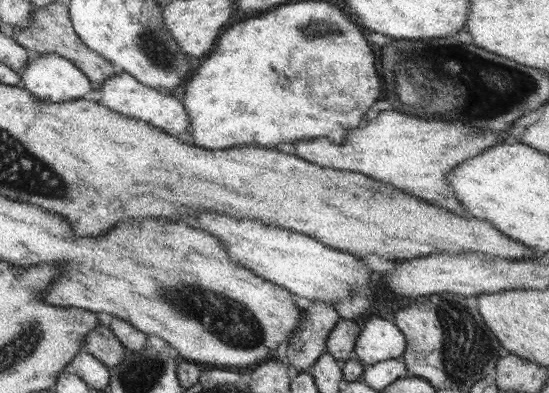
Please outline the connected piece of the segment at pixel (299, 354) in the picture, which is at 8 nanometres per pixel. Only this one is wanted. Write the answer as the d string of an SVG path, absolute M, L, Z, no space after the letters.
M314 301L312 306L303 309L300 325L294 330L293 336L289 339L287 357L290 365L294 366L297 373L309 373L311 367L319 360L319 357L327 351L326 342L329 333L342 318L336 312L336 305Z

